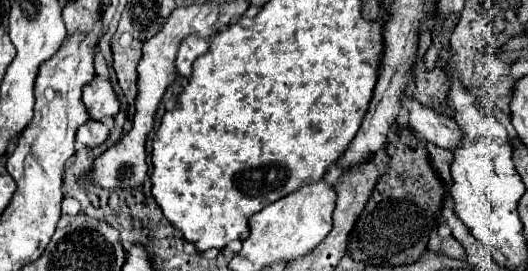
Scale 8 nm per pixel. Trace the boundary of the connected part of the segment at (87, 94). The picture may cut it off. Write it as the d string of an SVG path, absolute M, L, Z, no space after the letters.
M95 76L83 88L83 104L93 120L101 120L105 116L115 116L119 112L119 98L109 80Z

